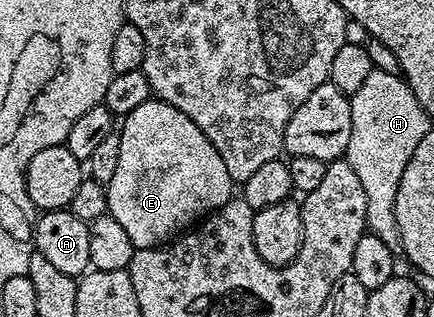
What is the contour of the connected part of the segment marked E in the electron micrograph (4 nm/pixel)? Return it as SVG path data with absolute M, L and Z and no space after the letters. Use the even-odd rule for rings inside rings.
M152 98L141 102L133 114L122 117L118 133L121 155L117 158L117 171L105 185L107 210L109 215L117 218L125 234L129 234L129 242L133 242L135 249L157 248L168 243L233 199L233 182L229 178L229 170L225 170L225 162L221 162L221 154L217 154L213 142L205 138L197 122L185 118L181 110L169 106L164 100Z

